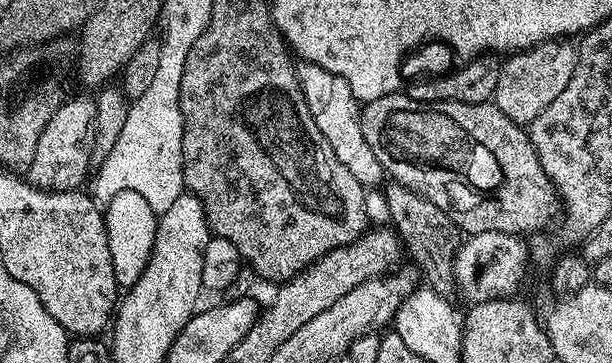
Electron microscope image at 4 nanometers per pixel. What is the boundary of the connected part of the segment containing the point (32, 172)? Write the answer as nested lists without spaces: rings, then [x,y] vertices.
[[[70,96],[51,115],[51,123],[43,127],[39,143],[35,145],[35,159],[31,159],[27,179],[36,189],[52,193],[72,193],[86,184],[91,173],[91,151],[95,147],[95,113],[97,102],[90,97]]]

